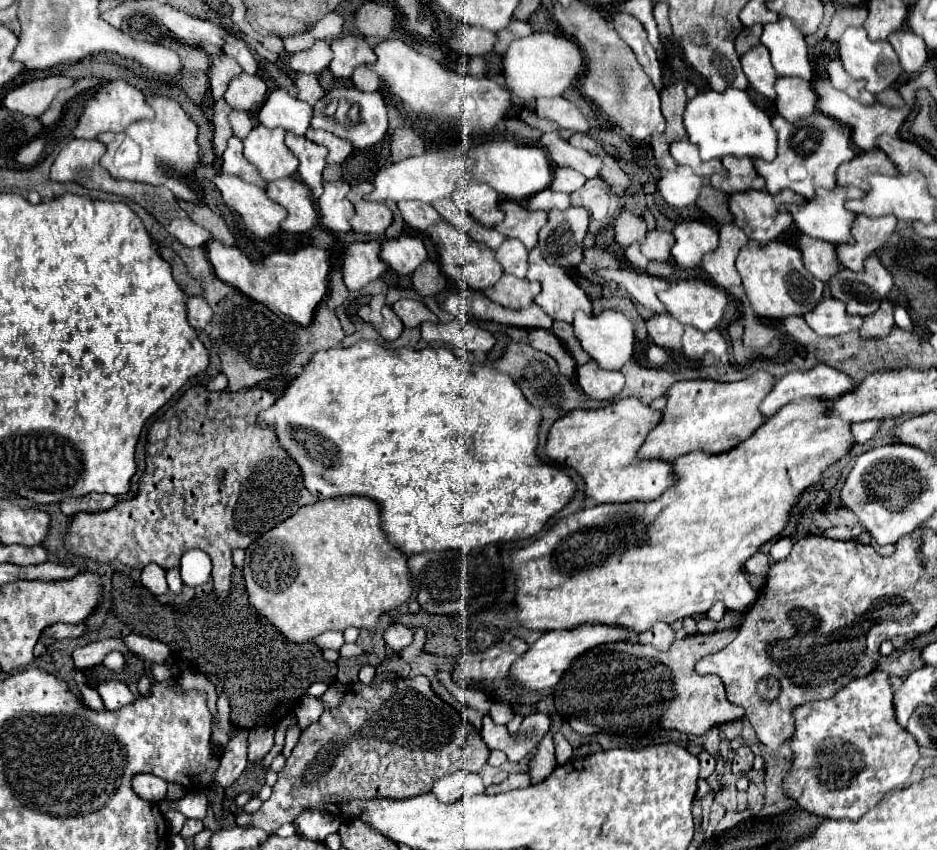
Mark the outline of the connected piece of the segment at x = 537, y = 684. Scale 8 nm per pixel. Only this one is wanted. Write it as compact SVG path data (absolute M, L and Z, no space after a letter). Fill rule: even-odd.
M581 624L575 626L571 630L551 630L545 632L533 646L529 652L525 652L519 662L513 664L511 670L511 678L515 682L519 682L521 688L525 690L545 690L545 688L553 688L559 684L561 674L567 672L567 668L575 662L575 658L579 658L581 654L589 652L595 646L607 644L607 642L623 642L629 640L633 636L631 630L625 630L621 626L613 626L613 624Z

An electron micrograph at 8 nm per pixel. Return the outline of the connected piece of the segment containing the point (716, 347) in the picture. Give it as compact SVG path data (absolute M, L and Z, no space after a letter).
M685 326L683 352L685 352L685 356L689 356L693 360L703 360L707 352L713 354L715 360L719 360L727 352L727 342L719 330L701 332L693 326Z

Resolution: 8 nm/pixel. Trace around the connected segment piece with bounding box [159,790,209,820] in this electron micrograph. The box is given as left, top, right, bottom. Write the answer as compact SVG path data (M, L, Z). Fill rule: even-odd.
M199 790L199 792L191 792L187 794L185 798L177 800L177 802L169 802L169 800L163 800L159 802L159 808L161 812L169 812L169 810L181 810L187 818L197 818L197 820L203 820L207 816L207 798L205 794Z

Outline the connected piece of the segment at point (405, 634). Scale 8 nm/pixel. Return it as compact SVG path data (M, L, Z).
M393 624L393 626L389 626L389 628L385 630L383 638L385 638L385 642L387 642L391 648L403 650L403 648L407 648L407 646L413 642L413 630L407 628L407 626L403 626L403 624Z

